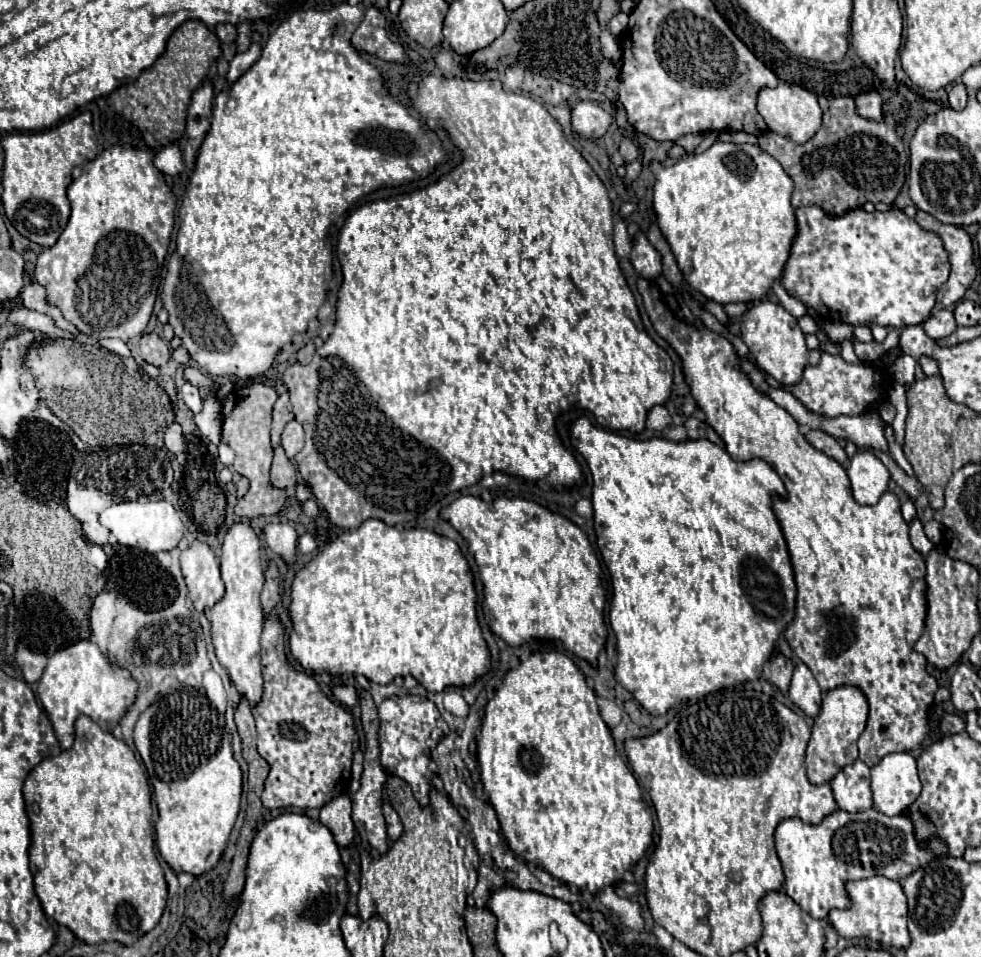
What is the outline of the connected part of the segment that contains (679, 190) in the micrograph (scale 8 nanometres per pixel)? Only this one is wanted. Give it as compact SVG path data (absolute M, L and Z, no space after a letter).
M715 142L703 154L689 154L669 168L657 161L651 162L649 168L657 178L653 196L657 224L675 254L685 282L707 300L719 304L765 298L773 282L783 276L793 238L797 236L797 218L791 206L793 180L781 164L759 146Z

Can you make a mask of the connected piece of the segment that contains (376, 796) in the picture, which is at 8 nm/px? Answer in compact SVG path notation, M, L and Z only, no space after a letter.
M369 690L359 692L359 704L361 704L361 726L363 726L363 734L365 734L365 770L361 776L361 788L351 798L353 822L355 822L357 832L361 836L367 836L367 840L371 842L371 846L377 852L385 854L389 846L387 846L387 828L385 828L385 820L383 820L383 812L381 812L381 792L383 792L383 784L387 780L387 772L383 770L383 766L379 762L379 740L377 740L379 716L377 716L377 706L375 706Z

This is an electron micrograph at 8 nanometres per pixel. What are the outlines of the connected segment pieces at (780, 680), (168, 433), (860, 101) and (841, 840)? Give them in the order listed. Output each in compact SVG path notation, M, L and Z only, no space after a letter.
M779 654L777 658L771 660L771 674L769 674L769 680L771 684L775 684L783 694L787 694L789 690L789 684L791 684L791 676L793 676L793 662L789 658L785 658L783 654Z
M173 422L171 426L167 426L165 430L165 448L173 454L177 452L185 452L185 440L183 440L183 432L181 426L177 422Z
M867 92L867 94L859 94L855 98L855 104L857 104L857 112L863 116L863 118L869 118L869 120L885 120L885 112L883 112L883 98L879 92Z
M873 808L857 814L837 810L817 826L805 824L799 818L783 820L775 830L775 848L785 872L785 894L791 896L813 918L827 918L829 910L851 906L849 894L845 890L845 882L869 878L873 874L883 874L885 878L891 878L891 880L903 880L905 876L925 866L933 858L947 856L947 846L939 838L933 838L933 842L927 842L925 846L921 846L921 842L917 842L913 834L913 822L909 822L905 814L889 818Z

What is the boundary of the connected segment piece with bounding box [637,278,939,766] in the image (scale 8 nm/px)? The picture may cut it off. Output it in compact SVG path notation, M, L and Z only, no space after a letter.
M639 278L637 280L637 290L639 294L643 296L643 302L645 302L645 308L647 308L647 314L655 326L655 330L659 332L659 336L663 336L673 348L675 352L681 356L683 360L683 372L685 372L685 378L687 378L687 384L691 388L691 394L693 398L697 400L699 408L705 412L707 416L707 424L713 426L713 430L723 438L725 446L727 446L727 452L737 458L739 462L747 462L749 458L765 458L765 462L769 462L769 466L773 466L773 470L779 474L779 478L783 480L789 496L787 500L775 500L773 502L773 510L777 514L777 520L783 528L783 534L785 534L785 540L787 540L787 546L789 546L789 554L791 554L791 564L793 564L793 570L795 570L795 582L797 582L797 610L795 610L795 620L793 624L787 626L785 630L785 638L791 646L791 650L795 652L795 656L805 662L809 666L809 670L813 670L813 676L817 678L819 686L823 692L829 692L837 686L857 686L867 702L869 702L869 720L867 720L867 728L865 732L861 734L859 738L859 760L865 762L867 766L875 766L885 754L891 754L891 752L909 752L909 750L917 750L927 738L929 738L929 708L933 704L933 698L935 698L935 692L937 692L937 680L927 672L927 660L923 654L915 652L913 650L913 644L921 638L923 634L923 628L925 628L925 616L927 616L927 600L925 600L925 590L927 590L927 582L925 582L925 558L911 546L909 542L909 524L903 520L901 516L901 504L897 500L895 494L891 492L885 492L881 496L881 500L875 504L875 506L861 506L855 502L853 494L851 494L851 484L849 484L849 476L845 472L845 468L835 462L833 458L829 458L827 454L819 452L817 448L813 448L811 444L807 444L805 436L799 432L797 428L797 422L793 420L793 416L783 410L781 406L777 406L771 398L767 398L765 394L761 394L759 390L755 390L749 382L749 378L739 370L737 366L737 352L735 348L731 346L731 342L723 336L719 336L717 332L711 332L709 328L693 328L685 322L681 322L679 318L675 318L669 308L663 304L661 300L661 292L655 284L651 284L649 280L645 278Z

